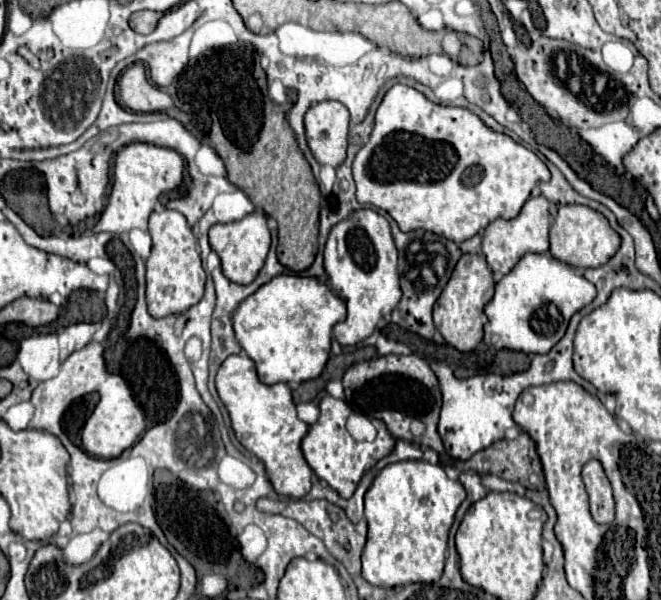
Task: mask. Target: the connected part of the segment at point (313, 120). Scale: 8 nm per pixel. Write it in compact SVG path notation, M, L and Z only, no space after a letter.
M341 102L313 104L305 114L307 144L319 164L337 168L347 152L349 110Z

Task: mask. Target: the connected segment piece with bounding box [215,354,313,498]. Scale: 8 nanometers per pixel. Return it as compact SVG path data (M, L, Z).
M237 354L229 356L221 364L215 378L215 386L221 402L225 404L231 416L231 426L235 430L237 440L265 464L267 476L271 478L271 484L277 494L303 498L311 490L313 476L313 470L301 452L301 440L305 438L309 424L297 418L291 388L287 384L263 384L257 376L255 362L247 356Z

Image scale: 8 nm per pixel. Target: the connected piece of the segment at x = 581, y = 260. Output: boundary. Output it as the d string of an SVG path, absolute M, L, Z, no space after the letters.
M567 204L559 208L559 214L551 226L551 254L553 258L573 266L573 268L597 268L603 266L617 250L621 238L611 228L609 220L589 206Z

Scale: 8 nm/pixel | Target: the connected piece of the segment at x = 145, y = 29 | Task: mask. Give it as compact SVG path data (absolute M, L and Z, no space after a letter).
M143 10L143 12L135 12L131 16L131 28L139 34L149 34L155 30L157 26L157 20L161 18L163 14L161 12L149 12L149 10Z

